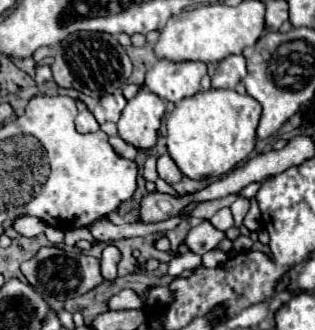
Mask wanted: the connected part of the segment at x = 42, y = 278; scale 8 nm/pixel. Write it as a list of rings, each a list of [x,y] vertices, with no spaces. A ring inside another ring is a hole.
[[[87,227],[68,229],[65,231],[64,238],[64,243],[67,245],[41,247],[31,259],[21,263],[21,271],[27,277],[27,281],[33,285],[33,289],[37,289],[43,295],[51,295],[59,301],[65,301],[69,297],[79,297],[103,283],[103,277],[99,273],[99,259],[83,255],[77,247],[69,247],[69,245],[75,245],[79,240],[87,240],[92,244],[97,243]]]

